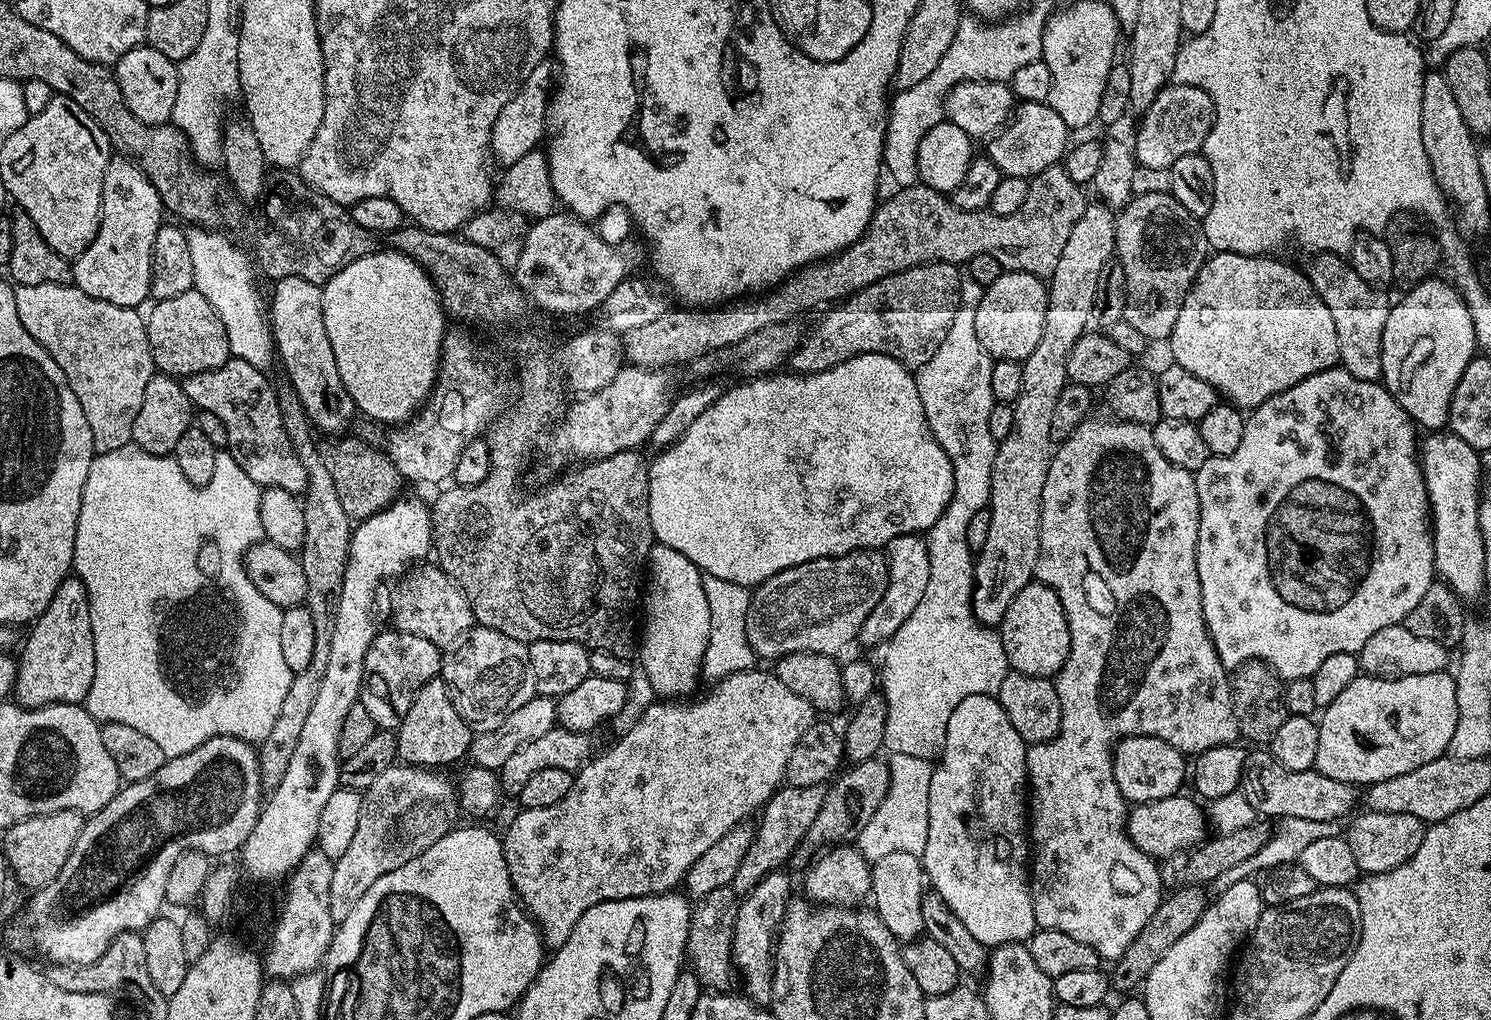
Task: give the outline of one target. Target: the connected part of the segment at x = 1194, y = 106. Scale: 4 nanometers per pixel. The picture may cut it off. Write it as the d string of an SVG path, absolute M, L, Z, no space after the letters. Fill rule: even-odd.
M1175 82L1169 83L1154 98L1154 102L1142 113L1144 120L1134 139L1136 163L1141 169L1164 168L1171 169L1178 158L1197 155L1203 149L1206 138L1212 129L1216 117L1214 102L1206 90L1198 86L1186 86Z

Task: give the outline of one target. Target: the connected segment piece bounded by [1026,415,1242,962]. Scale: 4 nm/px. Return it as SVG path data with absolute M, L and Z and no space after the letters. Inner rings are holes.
M1093 415L1091 418L1084 420L1066 439L1059 441L1058 447L1052 453L1050 470L1046 474L1046 486L1042 486L1040 553L1038 554L1038 562L1036 563L1035 579L1039 581L1039 583L1050 586L1050 590L1054 590L1054 594L1058 594L1058 598L1062 602L1062 610L1066 614L1066 622L1070 630L1070 654L1066 658L1062 670L1057 672L1054 677L1054 683L1058 690L1058 698L1062 706L1060 732L1053 740L1047 740L1041 744L1028 745L1028 753L1026 754L1026 766L1028 767L1027 787L1030 789L1031 799L1032 796L1036 799L1034 802L1031 801L1030 804L1030 883L1032 885L1034 918L1040 928L1062 930L1062 934L1070 934L1070 938L1078 938L1078 942L1086 942L1086 946L1090 946L1090 950L1094 950L1099 954L1101 961L1108 962L1109 960L1109 962L1115 962L1119 960L1122 954L1126 954L1126 948L1130 946L1130 942L1134 942L1134 938L1138 938L1138 930L1142 930L1142 926L1146 926L1146 922L1150 922L1154 910L1158 910L1158 906L1162 899L1162 891L1160 892L1160 888L1162 889L1162 881L1160 879L1160 864L1157 863L1153 857L1146 855L1142 850L1138 850L1138 846L1134 846L1134 842L1128 837L1128 813L1130 811L1130 805L1128 801L1124 799L1124 795L1120 793L1118 782L1114 780L1112 753L1116 751L1117 744L1128 736L1153 736L1154 738L1162 738L1162 742L1170 742L1170 746L1174 746L1179 752L1185 754L1199 754L1206 750L1210 750L1214 746L1235 744L1241 739L1242 733L1238 726L1238 718L1234 714L1234 706L1232 705L1232 682L1229 669L1225 668L1223 662L1218 658L1218 650L1210 638L1208 627L1204 621L1204 611L1202 610L1202 586L1198 580L1198 522L1200 521L1200 507L1198 506L1198 490L1196 489L1195 475L1186 470L1182 470L1178 466L1174 466L1166 458L1166 454L1162 454L1162 450L1158 450L1158 442L1154 442L1154 434L1152 433L1151 427L1132 424L1130 421L1118 420L1115 418L1103 420L1102 417L1095 416L1096 415Z

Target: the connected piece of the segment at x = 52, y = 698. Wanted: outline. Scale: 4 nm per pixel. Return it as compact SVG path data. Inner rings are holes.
M72 574L50 598L50 606L31 625L32 633L18 652L15 703L22 708L47 704L80 704L87 701L94 682L94 630L90 626L90 602L86 586Z

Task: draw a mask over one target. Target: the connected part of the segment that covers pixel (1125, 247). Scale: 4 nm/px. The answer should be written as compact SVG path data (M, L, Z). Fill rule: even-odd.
M1164 190L1164 192L1144 192L1133 195L1129 200L1128 205L1119 209L1116 216L1116 251L1115 255L1118 257L1118 262L1124 271L1124 318L1126 322L1130 322L1130 326L1134 326L1134 330L1138 330L1138 334L1144 336L1145 341L1152 342L1152 340L1167 341L1174 330L1174 322L1178 322L1178 310L1182 310L1182 302L1186 302L1186 294L1192 289L1192 284L1196 280L1196 275L1200 273L1200 267L1204 265L1205 260L1210 255L1208 247L1208 240L1204 237L1204 230L1201 221L1197 217L1190 214L1190 210L1186 210L1186 206L1182 206L1182 202L1178 202L1176 197L1172 195L1171 191Z

